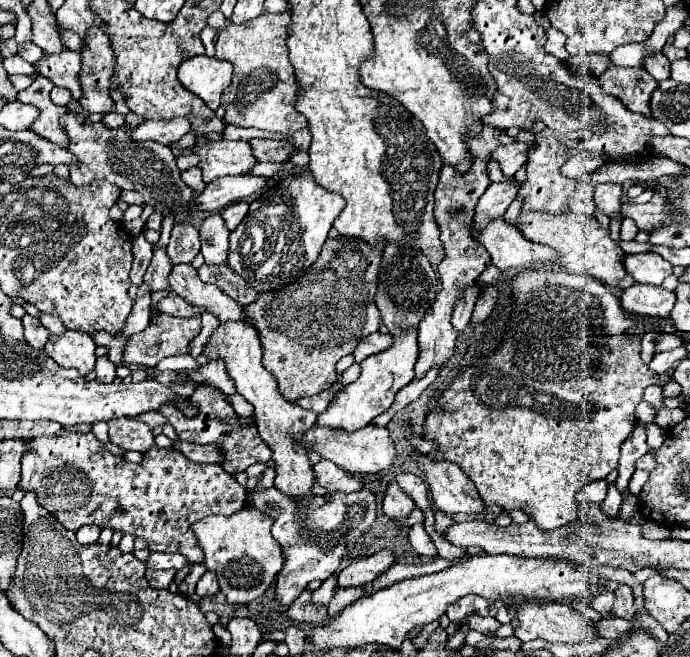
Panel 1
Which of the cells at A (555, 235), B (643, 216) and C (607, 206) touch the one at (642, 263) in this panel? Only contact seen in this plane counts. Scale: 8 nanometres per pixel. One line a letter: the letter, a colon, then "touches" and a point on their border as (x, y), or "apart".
A: touches (624, 269)
B: apart
C: apart

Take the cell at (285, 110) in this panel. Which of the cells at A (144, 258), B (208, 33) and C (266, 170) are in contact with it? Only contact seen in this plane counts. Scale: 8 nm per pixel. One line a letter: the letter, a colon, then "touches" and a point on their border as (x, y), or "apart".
A: apart
B: touches (214, 44)
C: apart

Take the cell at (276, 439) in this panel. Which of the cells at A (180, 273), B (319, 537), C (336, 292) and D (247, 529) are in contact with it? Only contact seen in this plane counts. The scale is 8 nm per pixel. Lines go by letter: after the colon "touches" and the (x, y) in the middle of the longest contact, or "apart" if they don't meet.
A: touches (236, 320)
B: touches (288, 496)
C: touches (267, 369)
D: apart

